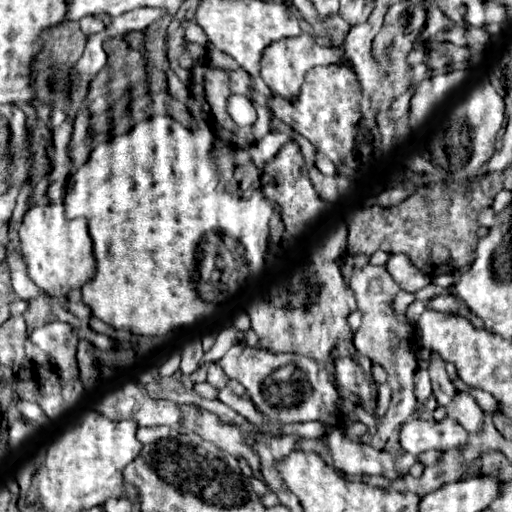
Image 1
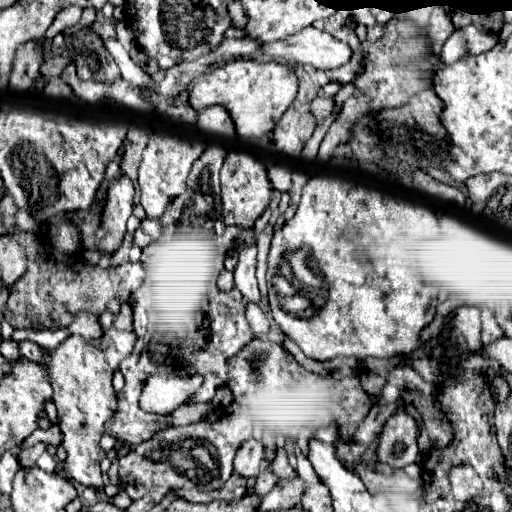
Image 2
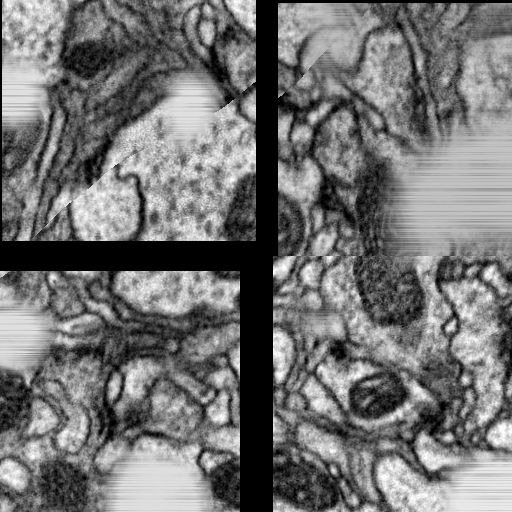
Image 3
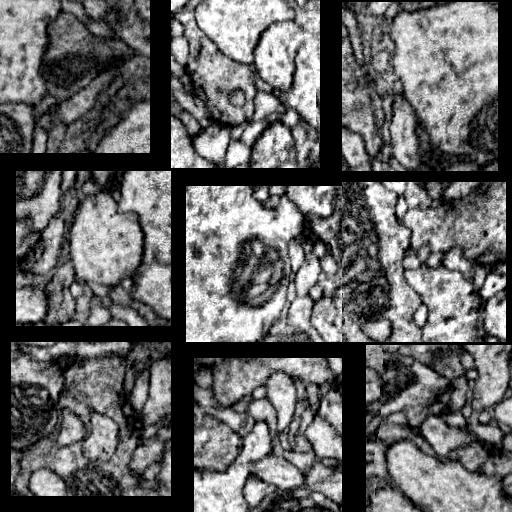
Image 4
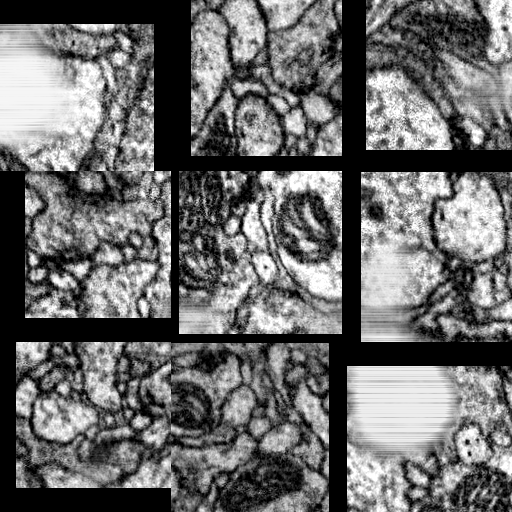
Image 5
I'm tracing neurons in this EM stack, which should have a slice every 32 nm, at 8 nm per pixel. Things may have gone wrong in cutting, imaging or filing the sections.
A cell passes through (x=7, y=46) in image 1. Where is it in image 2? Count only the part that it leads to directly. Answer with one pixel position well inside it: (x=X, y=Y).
(x=495, y=103)

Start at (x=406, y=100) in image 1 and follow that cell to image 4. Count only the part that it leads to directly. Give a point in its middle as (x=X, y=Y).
(x=381, y=61)

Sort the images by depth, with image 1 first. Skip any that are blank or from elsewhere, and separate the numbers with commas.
1, 3, 4, 5, 2

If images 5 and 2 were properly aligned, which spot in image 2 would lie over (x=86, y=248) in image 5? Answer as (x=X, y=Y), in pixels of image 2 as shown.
(x=62, y=319)

